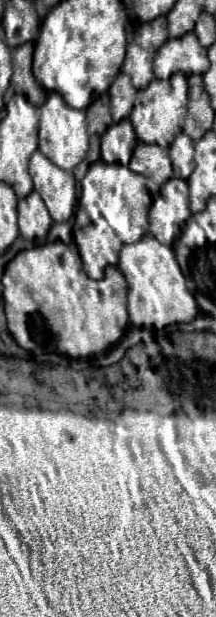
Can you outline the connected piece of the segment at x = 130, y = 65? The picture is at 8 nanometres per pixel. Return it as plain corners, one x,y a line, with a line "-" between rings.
130,44
126,50
122,74
128,74
136,88
144,88
154,80
152,60
154,60
154,54
150,50
144,50
138,44

